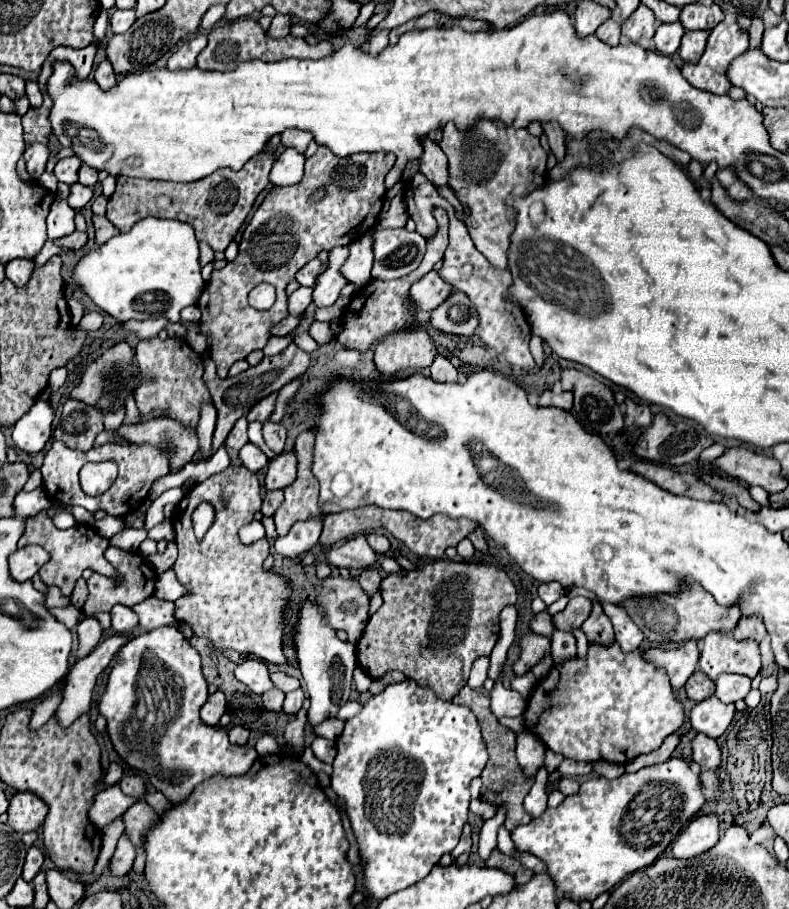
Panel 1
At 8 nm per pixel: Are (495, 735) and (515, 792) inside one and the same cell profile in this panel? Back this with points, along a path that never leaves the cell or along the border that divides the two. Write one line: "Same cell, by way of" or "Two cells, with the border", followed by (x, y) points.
Same cell, by way of (507, 765)

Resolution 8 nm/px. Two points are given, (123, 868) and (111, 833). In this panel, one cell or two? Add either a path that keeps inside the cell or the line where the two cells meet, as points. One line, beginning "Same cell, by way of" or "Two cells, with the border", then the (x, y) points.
Two cells, with the border (107, 870), (111, 858), (117, 848), (119, 838), (121, 838), (122, 835), (124, 835)

